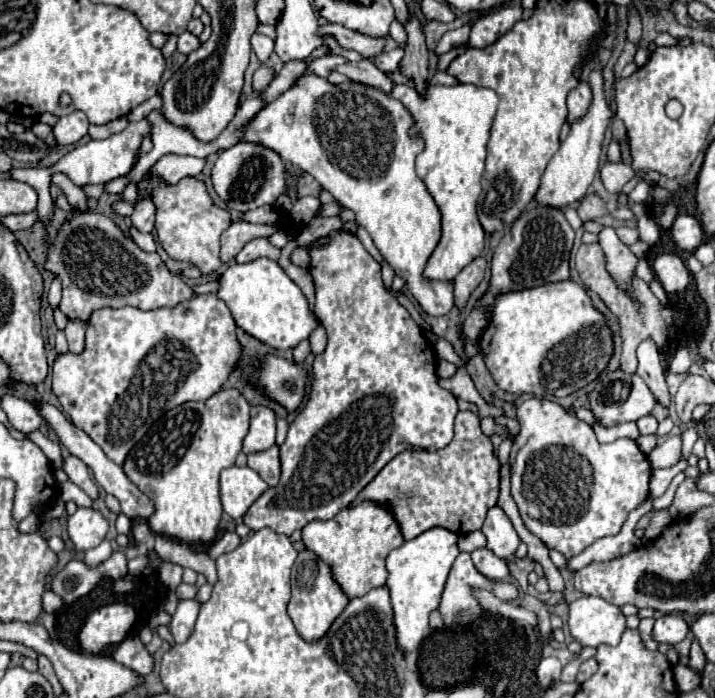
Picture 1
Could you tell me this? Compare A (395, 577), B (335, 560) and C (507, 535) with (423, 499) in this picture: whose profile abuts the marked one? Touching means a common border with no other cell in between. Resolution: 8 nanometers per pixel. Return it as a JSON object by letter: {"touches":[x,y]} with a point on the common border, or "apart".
{"A":{"touches":[433,527]},"B":{"touches":[391,511]},"C":{"touches":[486,515]}}

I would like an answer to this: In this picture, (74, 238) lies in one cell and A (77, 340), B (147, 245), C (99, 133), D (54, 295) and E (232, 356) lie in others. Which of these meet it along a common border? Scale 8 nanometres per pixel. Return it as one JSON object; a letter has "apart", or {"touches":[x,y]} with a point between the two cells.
{"A":{"touches":[78,318]},"B":{"touches":[140,247]},"C":"apart","D":{"touches":[61,288]},"E":{"touches":[139,307]}}

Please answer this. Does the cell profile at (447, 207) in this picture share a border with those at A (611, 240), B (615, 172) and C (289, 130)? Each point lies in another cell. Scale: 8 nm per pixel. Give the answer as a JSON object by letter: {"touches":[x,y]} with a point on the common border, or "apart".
{"A":"apart","B":"apart","C":{"touches":[425,187]}}

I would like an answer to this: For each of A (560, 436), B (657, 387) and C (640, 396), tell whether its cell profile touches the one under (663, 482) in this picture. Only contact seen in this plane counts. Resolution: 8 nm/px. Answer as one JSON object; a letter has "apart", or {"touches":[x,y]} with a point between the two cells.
{"A":{"touches":[649,482]},"B":"apart","C":"apart"}

